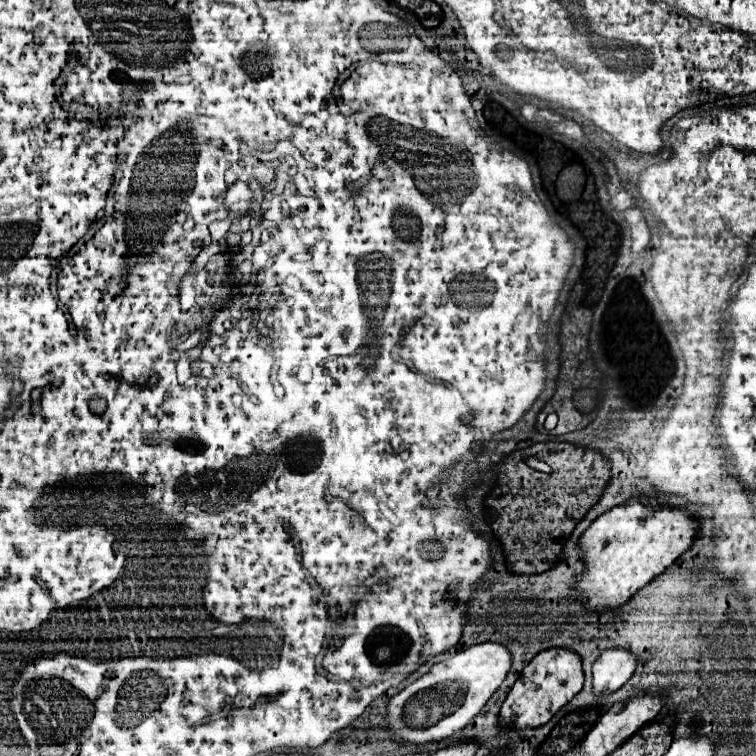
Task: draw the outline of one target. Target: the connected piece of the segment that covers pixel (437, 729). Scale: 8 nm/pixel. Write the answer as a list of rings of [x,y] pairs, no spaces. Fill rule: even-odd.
[[[499,642],[475,644],[449,660],[433,664],[427,674],[409,684],[387,706],[387,726],[405,744],[439,742],[461,732],[475,718],[511,670],[511,652]]]

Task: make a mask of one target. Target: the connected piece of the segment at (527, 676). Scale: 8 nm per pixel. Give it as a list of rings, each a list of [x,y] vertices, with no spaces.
[[[549,648],[539,652],[521,672],[515,686],[511,688],[503,708],[501,708],[501,724],[509,728],[533,728],[543,726],[551,720],[551,716],[567,704],[579,690],[583,688],[583,666],[581,656],[567,648]]]

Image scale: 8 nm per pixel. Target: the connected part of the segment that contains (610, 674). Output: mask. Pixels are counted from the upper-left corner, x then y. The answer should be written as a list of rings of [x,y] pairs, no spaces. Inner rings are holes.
[[[607,648],[593,664],[595,692],[619,690],[635,672],[637,656],[627,648]]]

